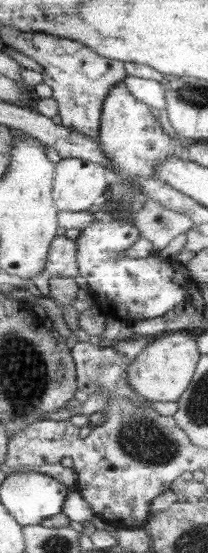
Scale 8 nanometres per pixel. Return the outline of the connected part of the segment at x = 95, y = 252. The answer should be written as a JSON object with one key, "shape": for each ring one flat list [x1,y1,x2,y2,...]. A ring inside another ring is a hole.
{"shape":[[104,212,95,214,97,220,81,230,75,239,80,275,86,279,95,305,104,315,134,324,168,314,188,299,192,283,191,272,181,259,169,260,148,255,146,258,125,257,124,250,140,240,141,232,127,221,110,218]]}

